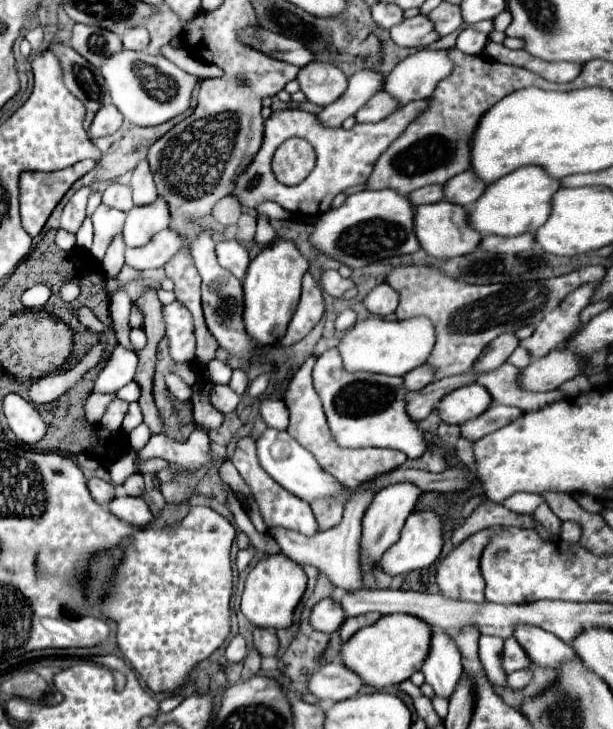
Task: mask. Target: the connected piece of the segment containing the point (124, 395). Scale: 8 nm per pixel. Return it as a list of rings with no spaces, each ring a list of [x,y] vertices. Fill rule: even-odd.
[[[130,382],[130,384],[126,384],[124,388],[120,388],[120,390],[116,392],[116,396],[122,398],[122,400],[126,400],[126,402],[134,402],[134,400],[138,400],[138,396],[140,396],[140,388],[138,388],[138,384]]]

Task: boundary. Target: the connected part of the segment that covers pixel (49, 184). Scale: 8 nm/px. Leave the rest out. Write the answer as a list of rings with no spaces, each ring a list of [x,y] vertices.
[[[82,160],[76,166],[70,166],[66,170],[58,170],[58,172],[24,172],[20,174],[20,216],[22,216],[22,226],[24,230],[36,238],[46,220],[50,218],[52,210],[56,208],[56,204],[62,200],[62,196],[70,190],[70,186],[82,178],[84,174],[88,174],[94,168],[94,160]]]

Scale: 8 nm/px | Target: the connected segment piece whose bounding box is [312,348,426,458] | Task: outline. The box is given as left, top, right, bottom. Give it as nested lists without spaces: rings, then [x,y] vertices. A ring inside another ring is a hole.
[[[336,348],[324,352],[312,372],[314,388],[322,400],[328,426],[334,440],[344,448],[392,448],[404,452],[408,458],[418,458],[426,450],[426,442],[418,424],[404,412],[404,386],[402,378],[386,374],[356,372],[350,374],[342,368],[342,360]]]

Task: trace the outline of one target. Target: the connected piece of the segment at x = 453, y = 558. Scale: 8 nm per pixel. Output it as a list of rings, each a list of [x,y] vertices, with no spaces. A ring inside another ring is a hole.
[[[480,530],[458,544],[436,568],[436,582],[444,596],[484,602],[484,578],[480,572],[480,556],[484,546],[494,538],[494,530]]]

